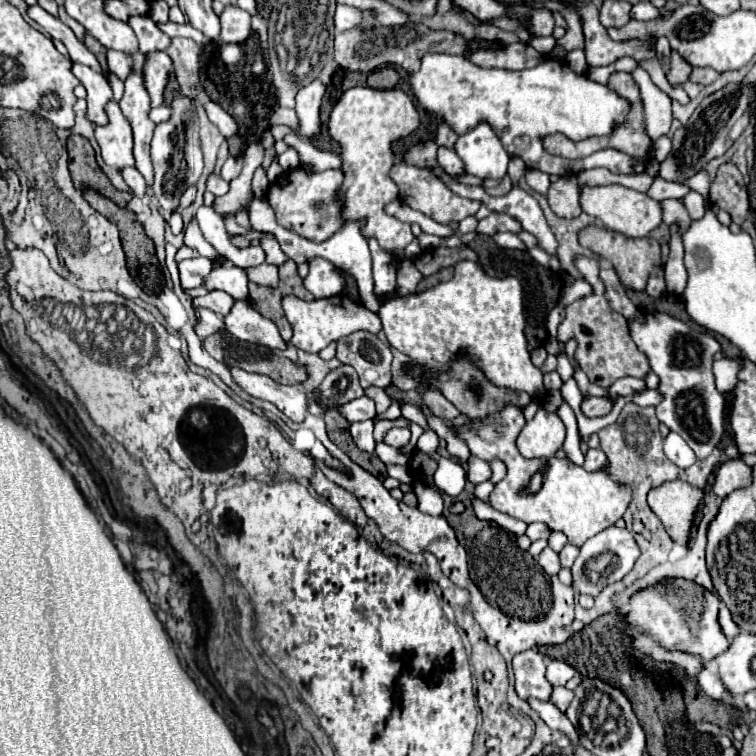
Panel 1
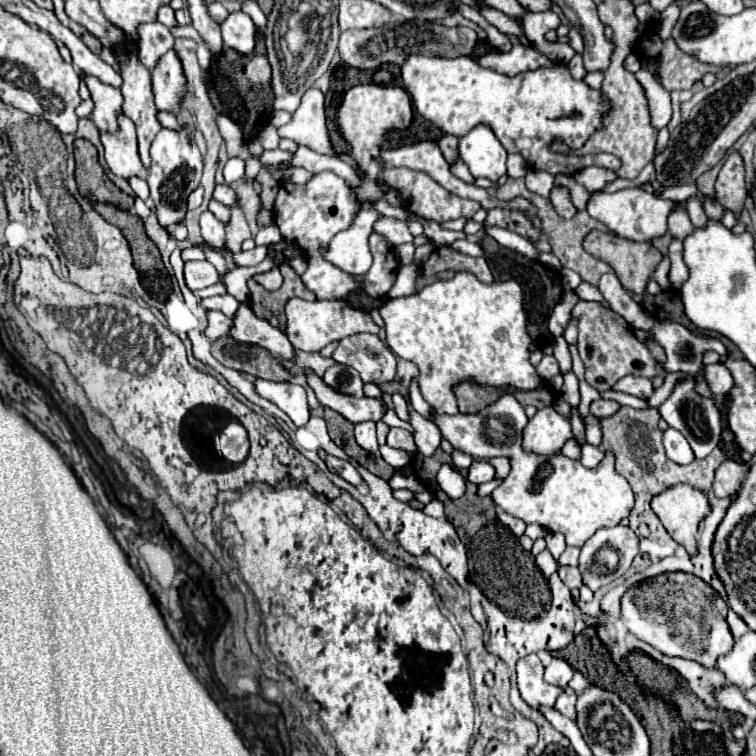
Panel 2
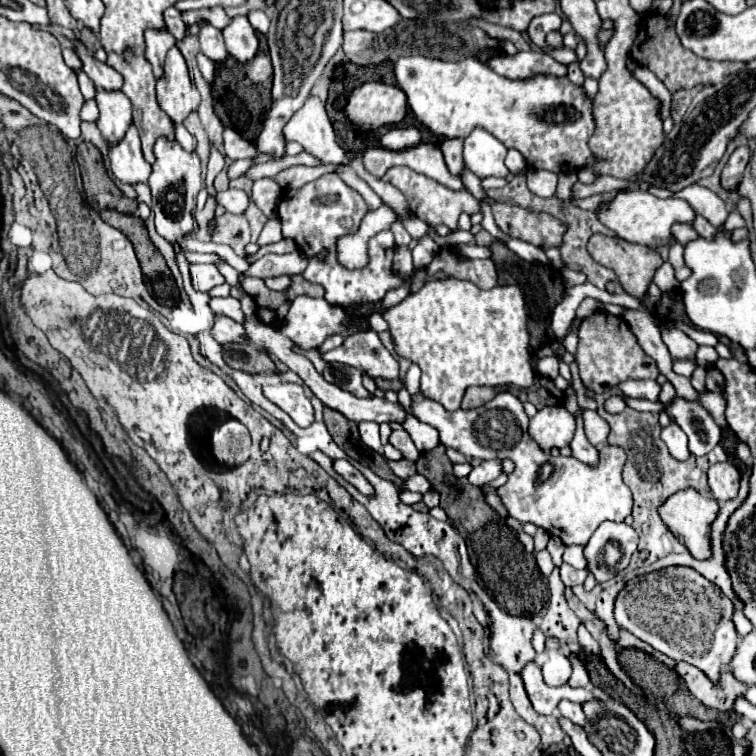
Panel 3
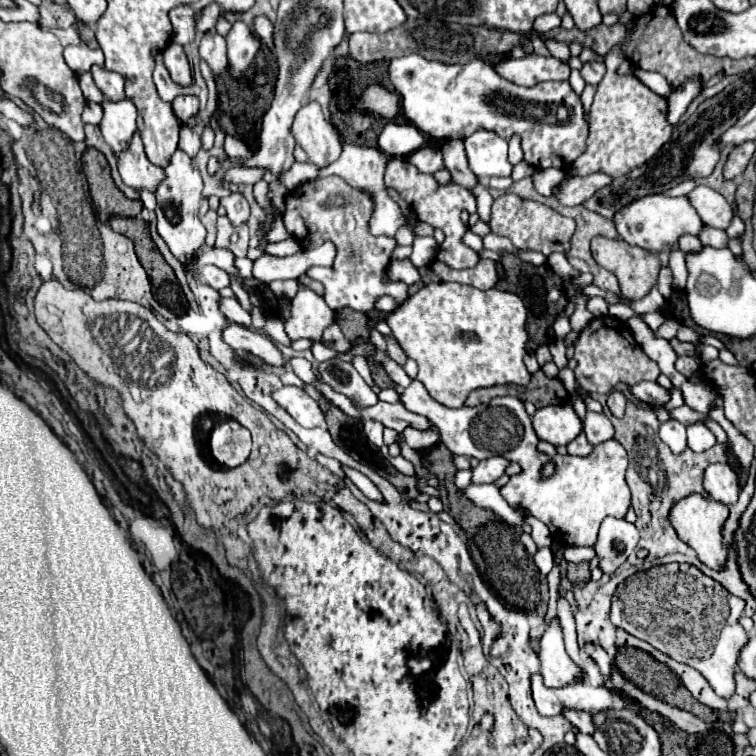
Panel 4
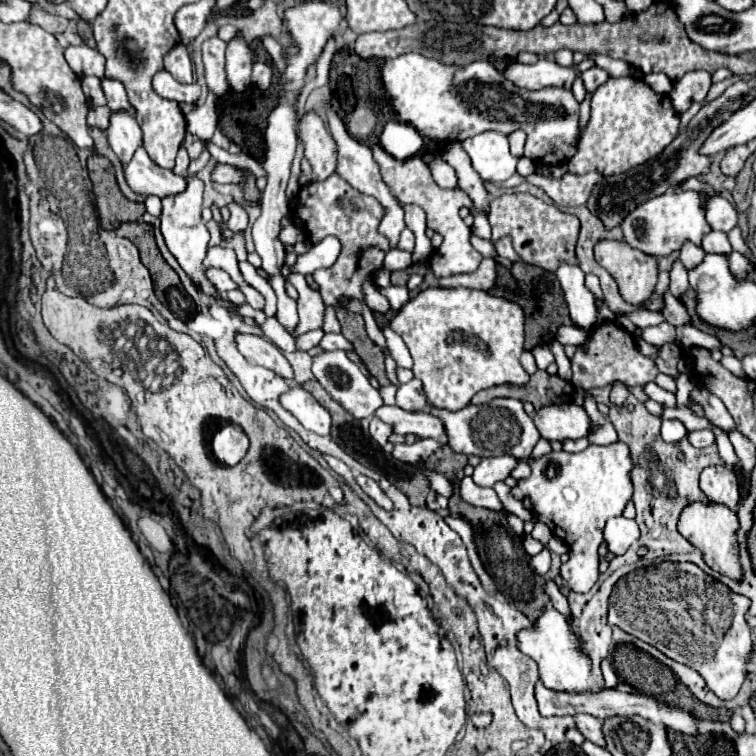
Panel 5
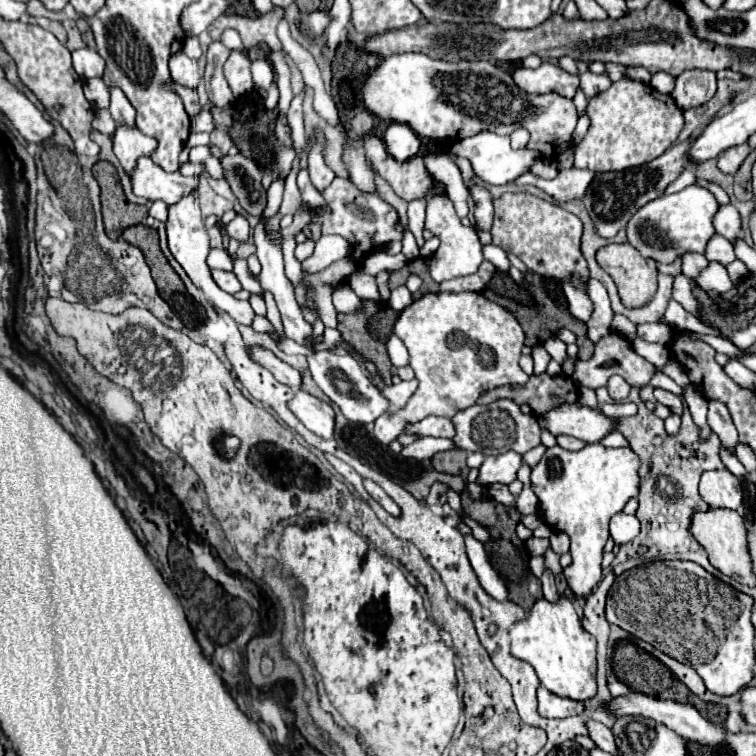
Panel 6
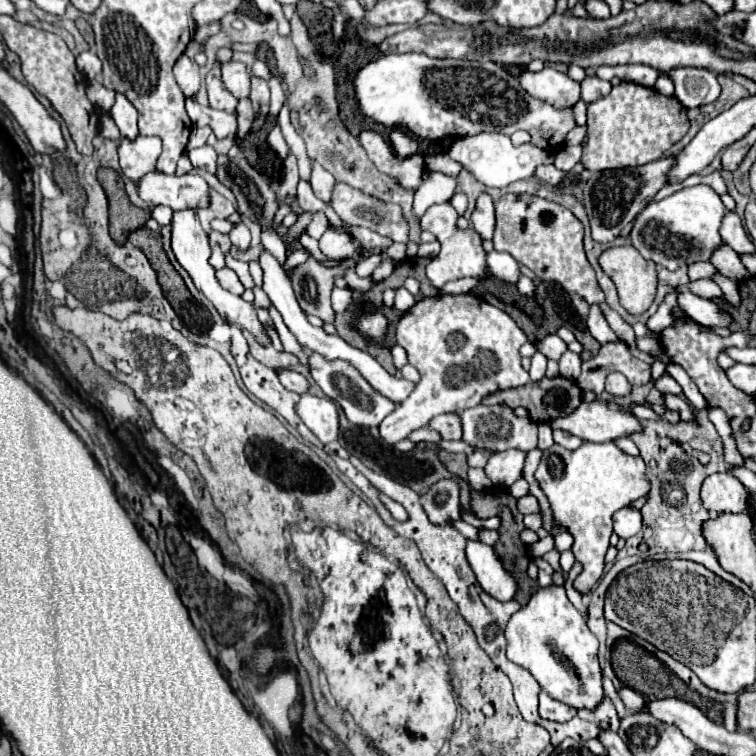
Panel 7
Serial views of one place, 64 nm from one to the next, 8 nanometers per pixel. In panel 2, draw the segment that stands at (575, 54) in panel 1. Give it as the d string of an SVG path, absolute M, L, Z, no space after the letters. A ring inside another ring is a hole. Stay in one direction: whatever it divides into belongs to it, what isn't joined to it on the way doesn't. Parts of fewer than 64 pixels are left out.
M576 54L576 56L568 62L568 70L570 70L570 74L572 74L574 80L582 80L582 78L586 76L586 70L584 70L584 66L582 66L582 56L580 56L580 54Z

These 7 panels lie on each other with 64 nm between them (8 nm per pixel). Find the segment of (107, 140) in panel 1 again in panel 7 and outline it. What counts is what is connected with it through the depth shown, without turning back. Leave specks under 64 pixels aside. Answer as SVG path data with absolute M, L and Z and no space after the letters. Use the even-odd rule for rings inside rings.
M152 172L138 184L140 198L150 206L164 204L172 210L200 210L210 206L210 186L202 176L184 174L168 176L162 172Z

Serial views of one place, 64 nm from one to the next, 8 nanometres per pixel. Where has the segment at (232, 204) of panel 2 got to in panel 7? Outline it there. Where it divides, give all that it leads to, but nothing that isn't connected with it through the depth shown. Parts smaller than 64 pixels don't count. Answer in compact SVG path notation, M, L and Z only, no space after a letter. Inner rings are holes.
M244 222L236 224L236 228L230 232L230 240L240 252L246 252L250 248L250 230L244 226Z

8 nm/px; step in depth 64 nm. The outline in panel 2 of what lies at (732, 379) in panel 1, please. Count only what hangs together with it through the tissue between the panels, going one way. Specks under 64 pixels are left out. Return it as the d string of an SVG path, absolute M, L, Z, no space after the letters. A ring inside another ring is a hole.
M720 362L718 364L710 364L706 368L706 382L708 382L710 390L714 394L718 394L718 396L726 396L730 392L732 384L734 384L728 368L724 364L720 364Z

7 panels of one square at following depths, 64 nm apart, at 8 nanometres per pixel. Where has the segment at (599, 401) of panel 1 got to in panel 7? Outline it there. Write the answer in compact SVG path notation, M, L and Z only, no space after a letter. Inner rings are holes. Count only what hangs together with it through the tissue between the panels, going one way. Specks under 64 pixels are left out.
M610 372L606 378L606 392L610 392L612 396L628 396L632 390L632 386L628 384L626 376L620 372Z

